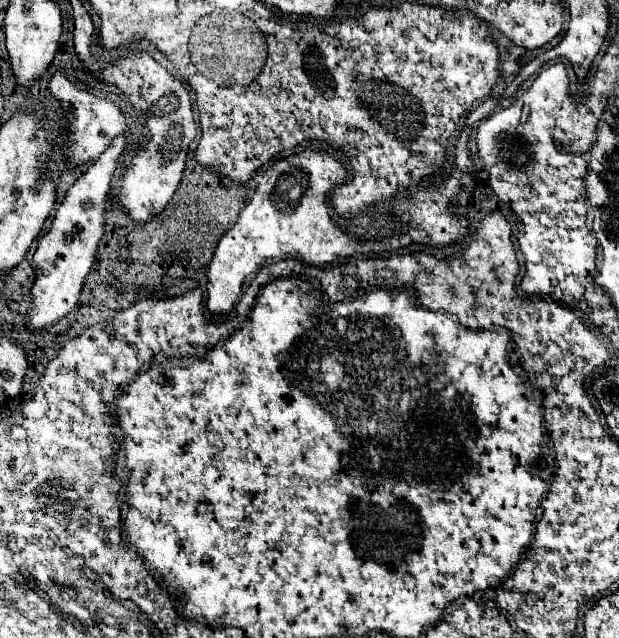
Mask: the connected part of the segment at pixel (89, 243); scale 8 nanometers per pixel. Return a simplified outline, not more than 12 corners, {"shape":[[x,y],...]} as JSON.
{"shape":[[129,134],[67,190],[33,256],[29,328],[79,302]]}

